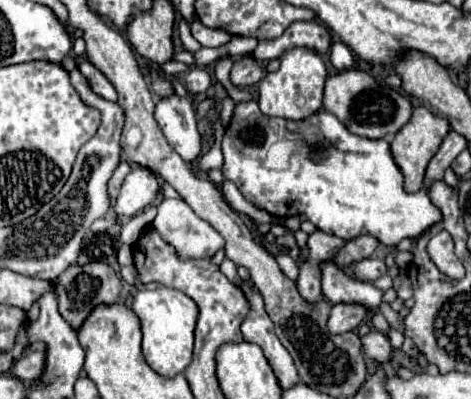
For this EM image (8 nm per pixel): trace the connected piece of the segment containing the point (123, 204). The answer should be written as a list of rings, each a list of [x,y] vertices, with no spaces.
[[[133,168],[115,198],[113,212],[117,216],[135,216],[159,194],[157,176],[147,168]]]

